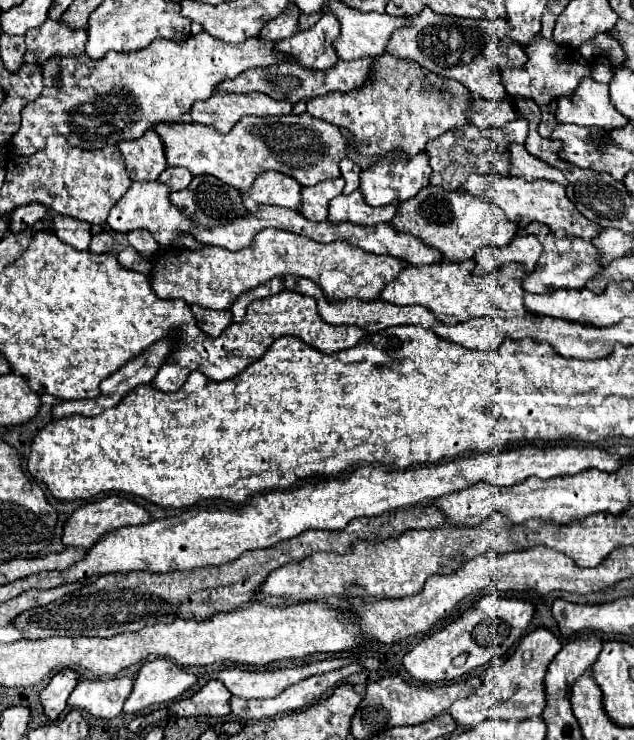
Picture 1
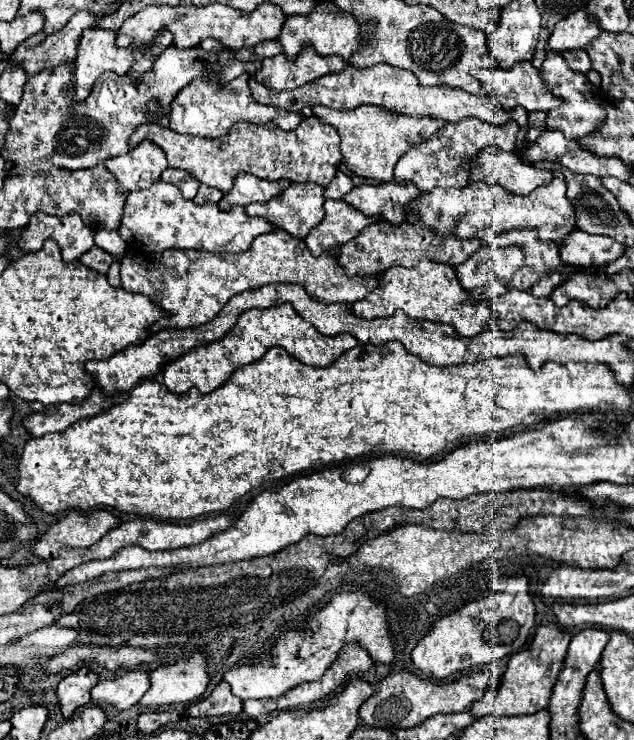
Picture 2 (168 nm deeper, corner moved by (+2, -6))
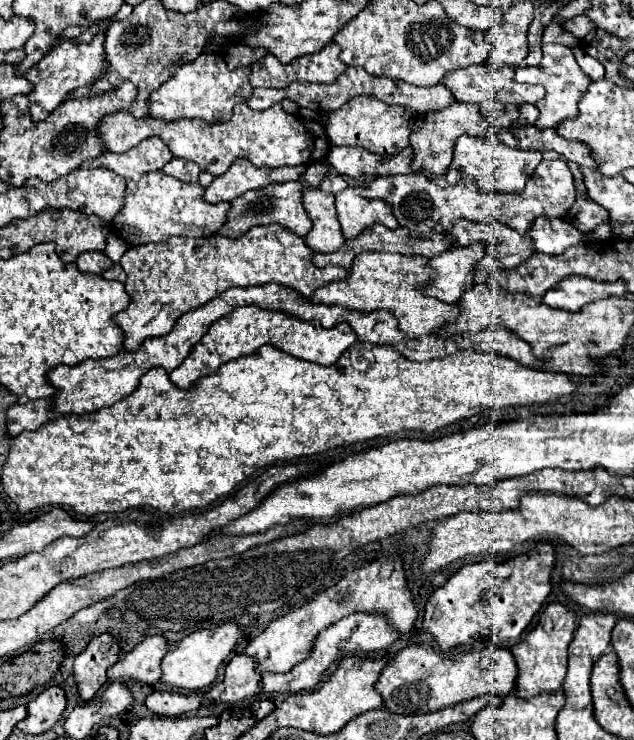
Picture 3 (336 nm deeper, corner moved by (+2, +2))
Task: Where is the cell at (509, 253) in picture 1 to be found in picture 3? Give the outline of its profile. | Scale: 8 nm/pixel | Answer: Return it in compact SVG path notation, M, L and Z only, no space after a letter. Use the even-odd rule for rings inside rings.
M473 244L469 248L451 248L433 256L429 266L437 270L437 278L425 288L425 294L447 304L457 302L465 290L475 284L475 266L485 254L485 244Z

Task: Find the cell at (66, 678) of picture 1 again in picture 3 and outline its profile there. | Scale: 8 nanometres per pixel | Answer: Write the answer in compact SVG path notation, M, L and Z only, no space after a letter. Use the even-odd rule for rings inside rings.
M111 634L95 636L75 658L73 676L81 700L91 700L105 684L105 670L119 658L119 644Z

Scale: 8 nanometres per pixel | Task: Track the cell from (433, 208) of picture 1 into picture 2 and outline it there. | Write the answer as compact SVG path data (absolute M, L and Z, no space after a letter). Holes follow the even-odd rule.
M371 224L357 236L357 240L351 240L345 244L337 256L339 266L349 274L349 276L375 276L393 264L397 266L417 266L421 256L429 258L431 262L443 262L457 266L465 262L475 250L479 250L483 244L477 244L477 238L471 240L457 240L455 236L441 238L435 232L429 232L429 228L423 226L413 226L413 224L401 224L393 228L391 224Z

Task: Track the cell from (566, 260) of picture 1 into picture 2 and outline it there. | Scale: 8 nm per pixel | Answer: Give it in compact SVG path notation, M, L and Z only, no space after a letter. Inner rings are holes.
M481 228L477 238L483 240L483 247L505 248L509 246L521 247L525 252L523 266L515 272L509 280L509 288L529 290L543 274L561 270L565 276L571 276L575 270L565 266L559 258L559 248L555 242L541 240L535 230L511 230L511 232L493 232L491 228Z

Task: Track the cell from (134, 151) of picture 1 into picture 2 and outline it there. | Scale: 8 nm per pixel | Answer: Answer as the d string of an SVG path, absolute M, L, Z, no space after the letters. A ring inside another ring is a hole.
M143 140L135 150L113 160L105 160L103 166L117 178L117 182L125 190L133 192L149 188L153 182L157 182L169 164L165 152L157 144Z

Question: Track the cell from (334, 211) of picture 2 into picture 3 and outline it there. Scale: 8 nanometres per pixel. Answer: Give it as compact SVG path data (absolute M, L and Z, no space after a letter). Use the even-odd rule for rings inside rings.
M305 190L303 194L303 204L313 222L305 242L315 252L337 252L337 248L341 248L345 242L345 236L341 236L341 224L337 224L333 200L333 194L321 190Z

